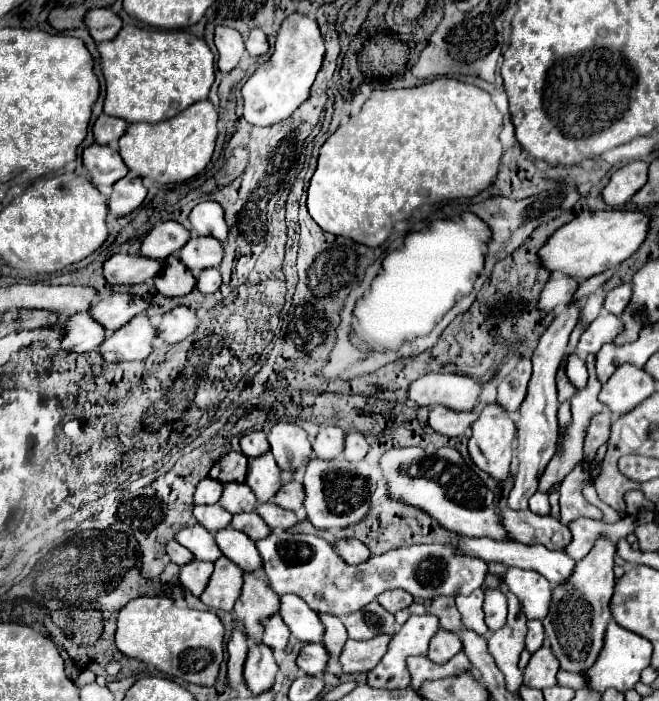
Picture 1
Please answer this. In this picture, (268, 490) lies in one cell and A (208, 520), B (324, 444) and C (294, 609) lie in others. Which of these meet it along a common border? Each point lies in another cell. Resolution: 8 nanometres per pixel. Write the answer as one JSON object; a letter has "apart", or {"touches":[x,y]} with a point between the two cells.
{"A":"apart","B":"apart","C":"apart"}

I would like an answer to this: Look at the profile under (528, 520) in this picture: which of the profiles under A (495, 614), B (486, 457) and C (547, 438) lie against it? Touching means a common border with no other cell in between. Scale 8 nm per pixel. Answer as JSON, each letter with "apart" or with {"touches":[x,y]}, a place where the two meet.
{"A":"apart","B":"apart","C":{"touches":[517,509]}}

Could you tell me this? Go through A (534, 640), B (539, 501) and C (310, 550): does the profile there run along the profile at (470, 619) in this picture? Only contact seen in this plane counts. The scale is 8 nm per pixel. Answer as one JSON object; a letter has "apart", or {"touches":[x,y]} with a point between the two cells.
{"A":"apart","B":"apart","C":{"touches":[467,594]}}

